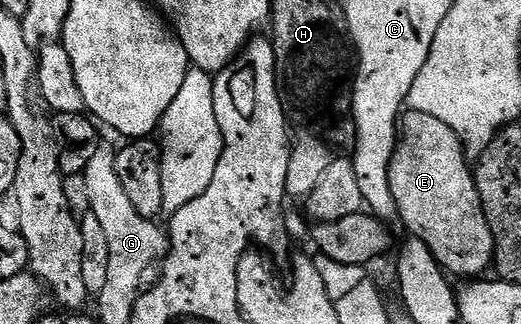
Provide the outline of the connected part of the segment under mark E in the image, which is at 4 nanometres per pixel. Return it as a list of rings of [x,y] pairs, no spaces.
[[[408,110],[401,119],[401,134],[395,145],[389,169],[389,185],[393,189],[393,201],[397,201],[398,218],[408,227],[410,234],[428,247],[448,276],[460,275],[467,281],[479,277],[483,270],[492,266],[495,258],[495,242],[485,221],[485,209],[477,193],[477,185],[469,160],[463,154],[463,145],[445,121],[429,117],[429,113]]]

